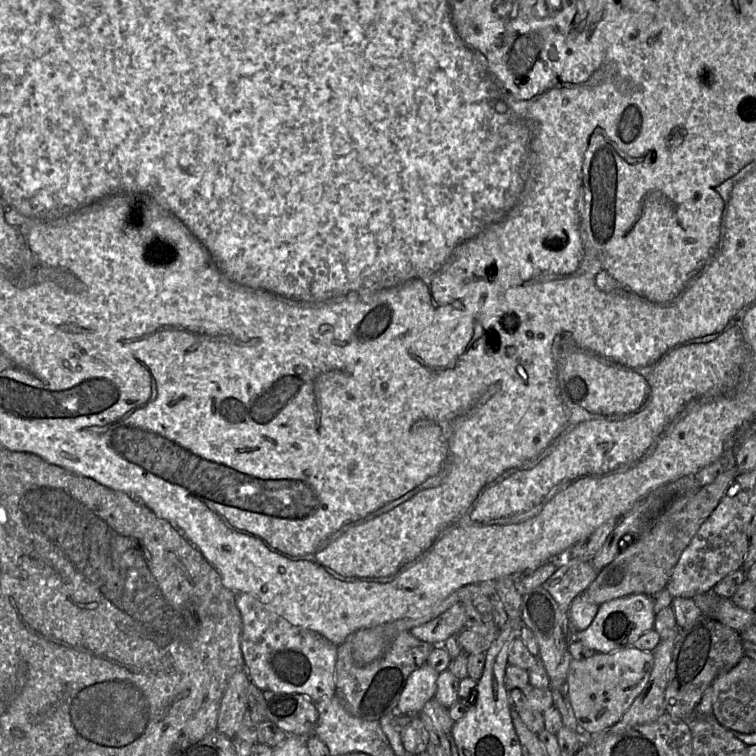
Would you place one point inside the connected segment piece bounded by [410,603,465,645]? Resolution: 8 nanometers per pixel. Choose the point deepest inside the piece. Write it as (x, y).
(437, 630)

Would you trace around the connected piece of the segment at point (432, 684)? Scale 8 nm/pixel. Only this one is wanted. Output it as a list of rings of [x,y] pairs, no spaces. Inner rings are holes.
[[[427,663],[408,677],[400,695],[396,712],[402,715],[419,715],[426,703],[434,698],[439,672]]]

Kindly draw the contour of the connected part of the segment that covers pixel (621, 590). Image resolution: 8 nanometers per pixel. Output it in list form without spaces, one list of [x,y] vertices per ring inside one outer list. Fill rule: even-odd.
[[[736,467],[721,473],[712,483],[702,487],[683,509],[657,524],[649,533],[634,538],[612,562],[598,572],[594,581],[581,593],[584,598],[601,605],[614,598],[638,593],[649,595],[664,589],[681,553],[738,475]]]

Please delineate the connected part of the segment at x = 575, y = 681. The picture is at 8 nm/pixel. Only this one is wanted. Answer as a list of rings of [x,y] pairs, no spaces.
[[[634,647],[609,653],[595,652],[591,657],[581,660],[572,659],[567,672],[567,690],[578,729],[583,733],[596,733],[607,730],[618,722],[645,688],[652,671],[653,660],[652,651],[642,651]]]

